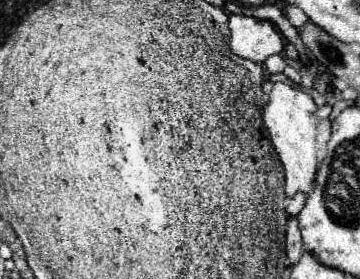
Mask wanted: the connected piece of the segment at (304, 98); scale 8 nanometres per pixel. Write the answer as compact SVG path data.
M275 83L267 105L263 109L263 121L269 131L269 137L273 141L273 147L285 167L285 193L295 195L295 193L311 193L315 187L315 177L317 177L317 141L315 141L315 131L317 131L317 117L315 117L317 105L311 95L301 91L301 87L287 85L287 83Z

